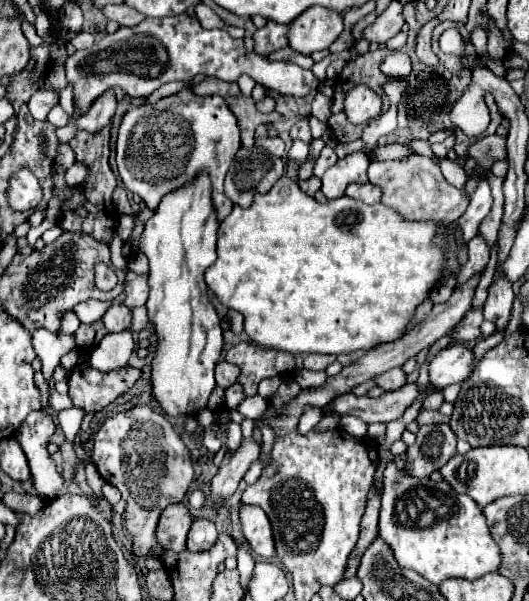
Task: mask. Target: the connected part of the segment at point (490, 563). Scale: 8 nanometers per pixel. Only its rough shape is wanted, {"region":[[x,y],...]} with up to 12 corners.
{"region":[[384,469],[380,535],[434,585],[498,573],[482,509]]}

